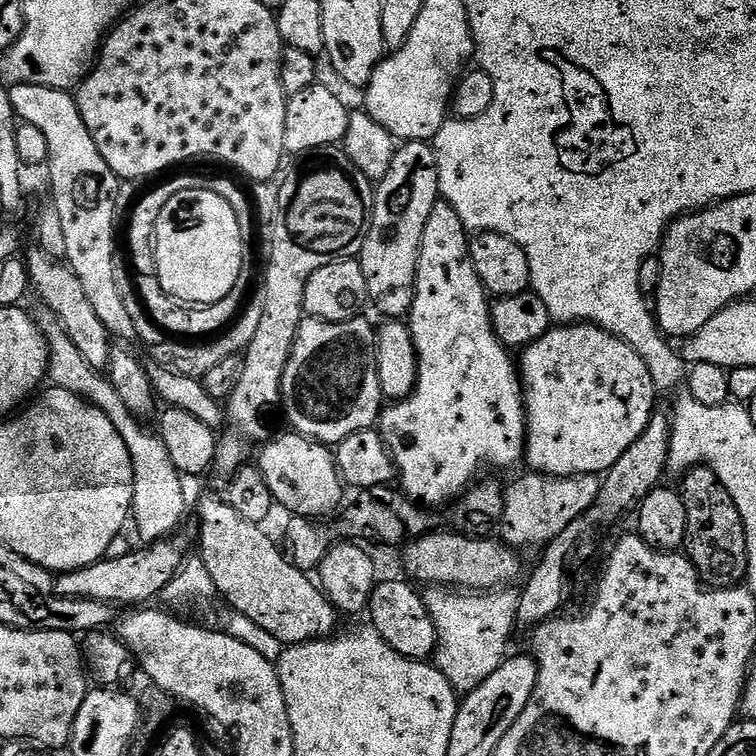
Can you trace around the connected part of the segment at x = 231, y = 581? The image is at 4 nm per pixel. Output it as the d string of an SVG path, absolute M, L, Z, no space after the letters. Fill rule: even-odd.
M204 496L200 500L200 548L198 554L214 578L214 586L220 591L220 598L238 614L246 614L250 622L258 622L262 630L274 634L281 644L291 646L305 644L311 640L323 640L335 633L338 613L336 607L324 597L317 581L309 573L295 567L285 553L279 552L278 544L266 538L258 524L242 518L228 504L227 499Z

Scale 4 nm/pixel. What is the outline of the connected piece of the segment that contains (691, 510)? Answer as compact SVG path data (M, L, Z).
M697 466L683 473L678 491L686 502L686 538L683 551L692 563L701 581L709 588L735 588L746 577L748 539L734 498L718 482L714 470Z

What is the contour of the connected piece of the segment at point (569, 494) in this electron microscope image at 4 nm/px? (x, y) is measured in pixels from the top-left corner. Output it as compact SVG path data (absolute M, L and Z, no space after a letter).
M529 475L528 484L507 485L504 493L504 512L499 535L513 549L536 548L548 544L570 522L580 519L594 503L594 483L590 476Z

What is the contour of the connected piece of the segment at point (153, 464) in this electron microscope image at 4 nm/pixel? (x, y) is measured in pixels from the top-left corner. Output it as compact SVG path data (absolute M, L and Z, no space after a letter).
M51 322L43 325L44 335L48 337L48 375L47 379L55 387L70 390L70 394L78 394L86 402L90 402L110 422L114 422L114 430L118 430L122 442L126 442L126 450L130 450L130 462L134 466L134 498L130 513L131 523L136 523L136 532L145 545L156 543L173 535L172 532L184 520L184 507L188 500L184 497L184 484L179 470L170 462L170 454L166 454L166 446L159 435L147 428L141 417L132 413L126 402L118 398L118 390L95 368L88 368L82 354L78 354L74 342L64 333L59 323Z

